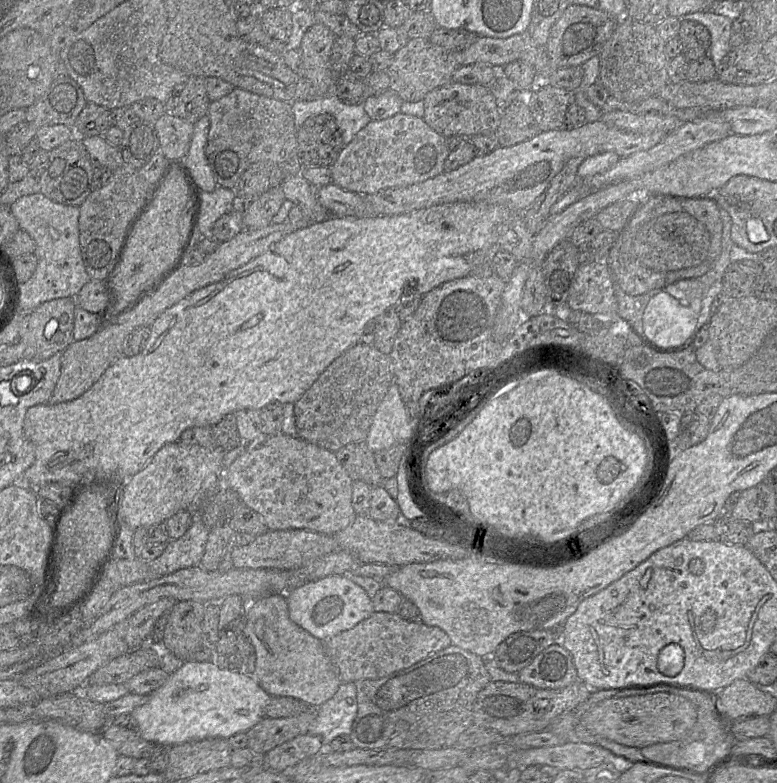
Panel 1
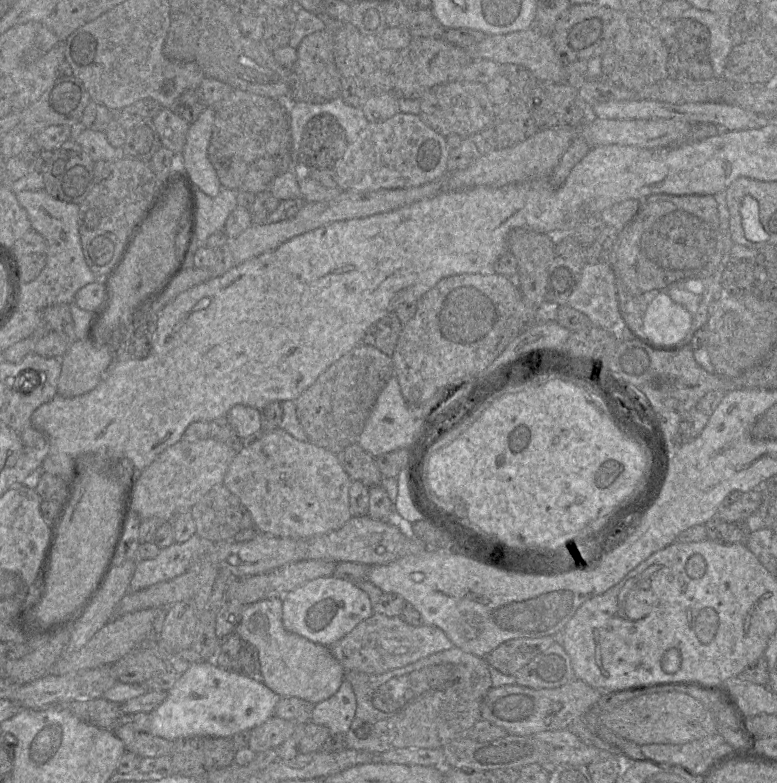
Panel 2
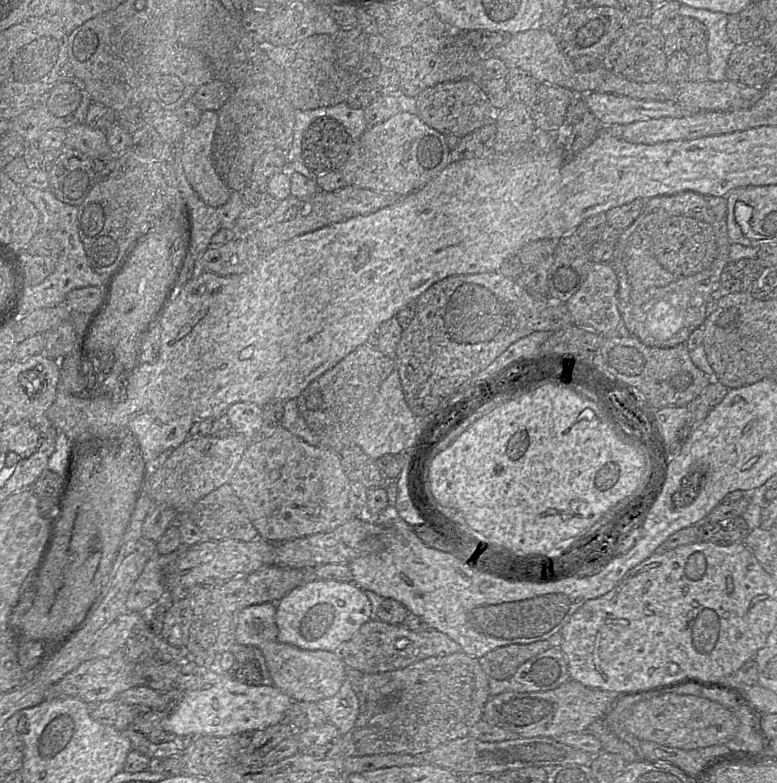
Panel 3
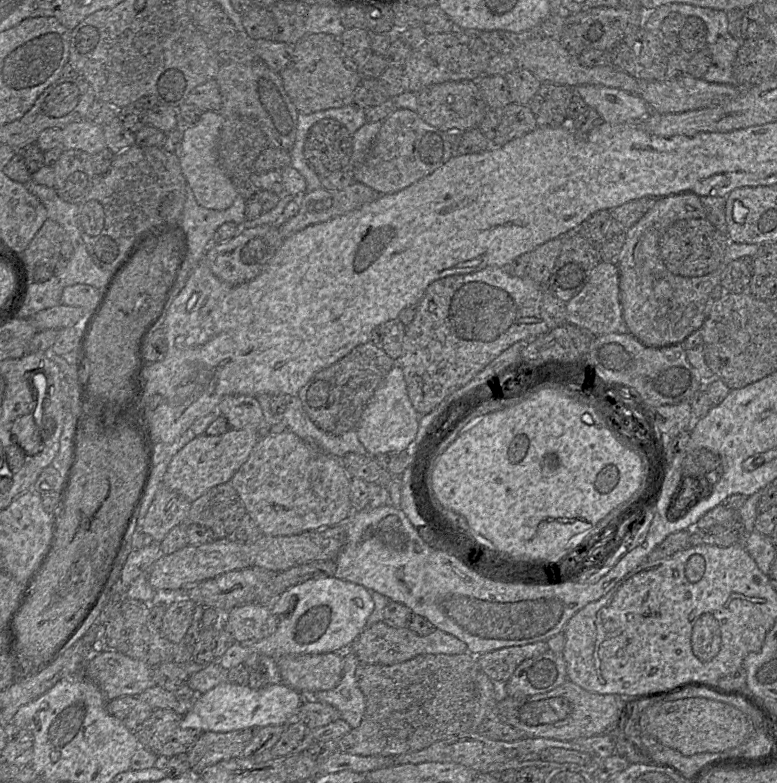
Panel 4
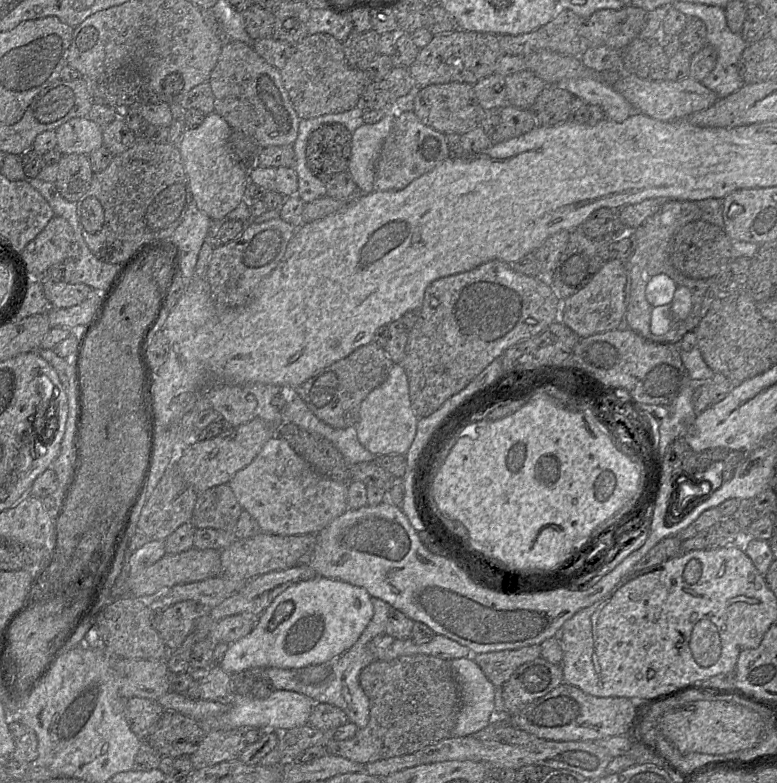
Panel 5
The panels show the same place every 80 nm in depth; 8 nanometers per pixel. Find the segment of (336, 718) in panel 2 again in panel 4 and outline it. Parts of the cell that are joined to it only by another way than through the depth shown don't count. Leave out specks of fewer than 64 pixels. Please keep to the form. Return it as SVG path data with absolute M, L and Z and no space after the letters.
M349 647L342 651L342 659L342 678L335 688L301 695L304 701L333 706L340 712L341 719L354 729L360 725L366 709L365 697L355 679L355 671L360 661Z

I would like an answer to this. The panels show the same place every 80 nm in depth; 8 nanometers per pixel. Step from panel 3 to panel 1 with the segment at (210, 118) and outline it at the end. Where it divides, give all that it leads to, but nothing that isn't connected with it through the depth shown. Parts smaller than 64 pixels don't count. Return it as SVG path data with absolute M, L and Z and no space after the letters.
M208 114L194 123L193 134L185 162L202 191L212 192L217 187L212 170L205 155L210 119Z

